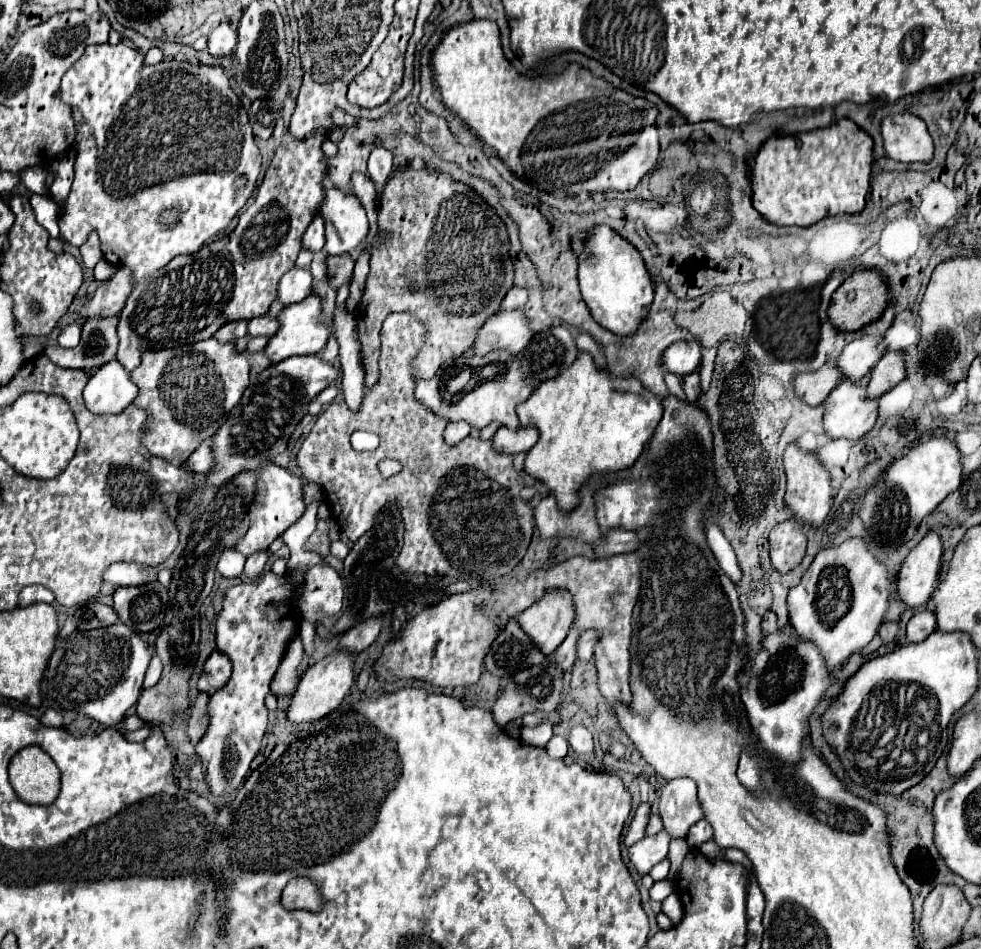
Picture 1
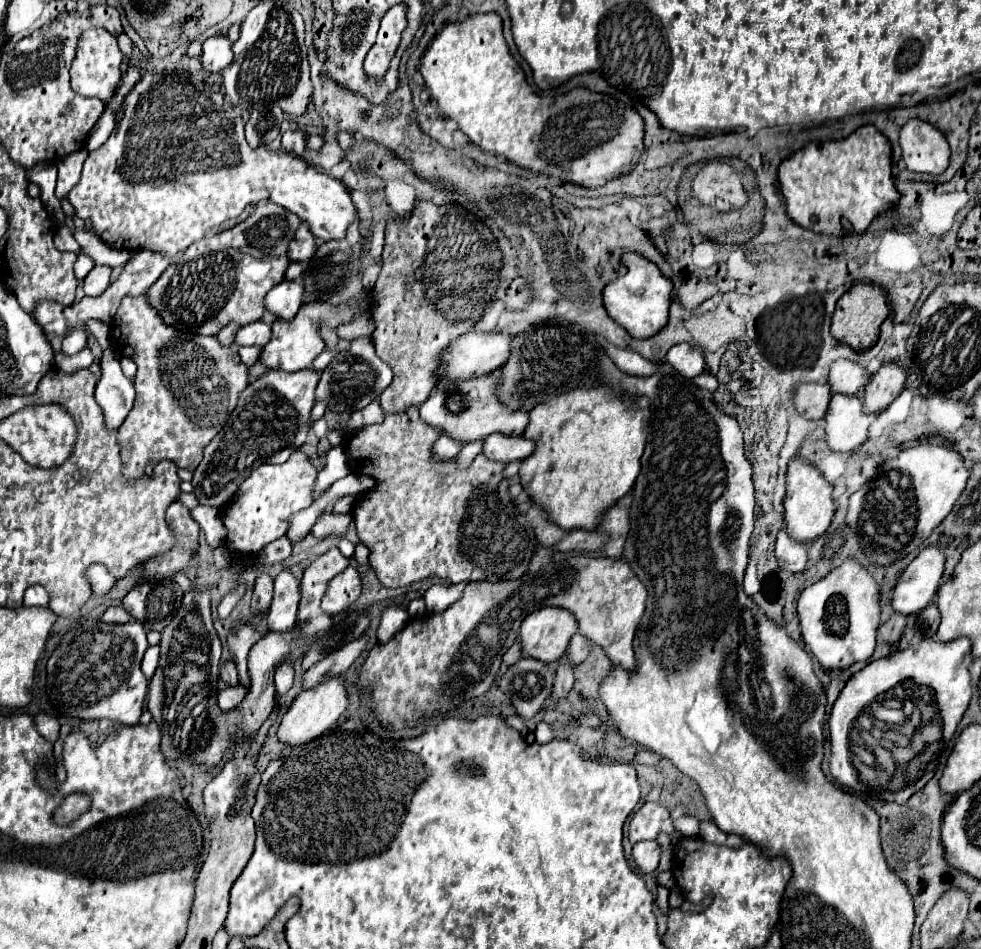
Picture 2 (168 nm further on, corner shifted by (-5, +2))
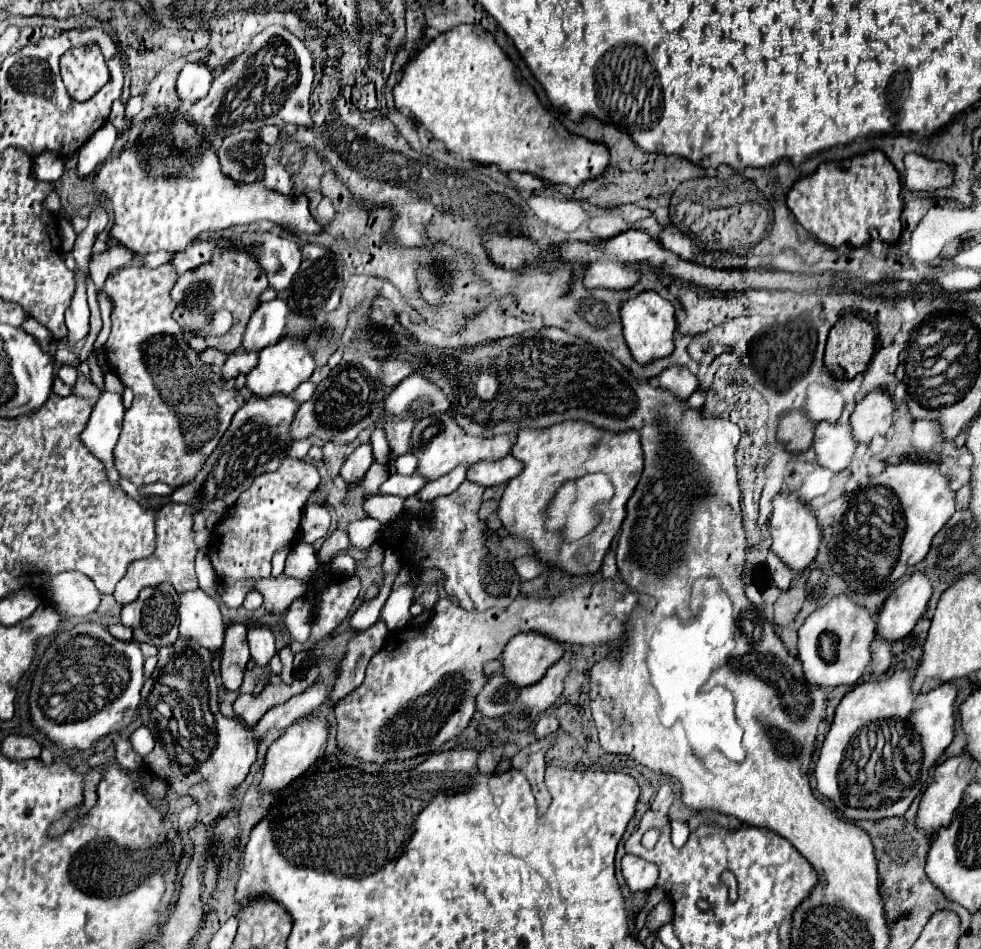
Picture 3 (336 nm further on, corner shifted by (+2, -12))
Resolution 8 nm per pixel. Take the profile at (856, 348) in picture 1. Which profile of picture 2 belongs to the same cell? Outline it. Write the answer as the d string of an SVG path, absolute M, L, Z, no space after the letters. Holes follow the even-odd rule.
M835 360L829 368L829 378L827 384L833 394L847 394L853 396L859 392L861 386L865 386L869 380L867 370L853 362L853 360Z

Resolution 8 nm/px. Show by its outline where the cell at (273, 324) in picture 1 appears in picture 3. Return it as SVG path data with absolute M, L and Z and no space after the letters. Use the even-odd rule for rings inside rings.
M236 350L228 356L228 360L222 366L222 376L224 378L236 378L238 374L248 374L254 366L258 364L258 352L246 352L246 350Z

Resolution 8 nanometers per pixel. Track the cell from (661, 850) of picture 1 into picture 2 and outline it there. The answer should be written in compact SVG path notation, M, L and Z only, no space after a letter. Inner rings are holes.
M655 840L637 842L633 846L633 860L635 860L635 864L639 866L639 870L643 874L651 874L657 868L659 858L661 858L661 848Z

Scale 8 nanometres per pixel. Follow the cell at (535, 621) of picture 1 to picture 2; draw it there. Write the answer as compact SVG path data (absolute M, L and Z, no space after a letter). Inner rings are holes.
M541 608L527 616L519 628L523 656L545 664L557 662L571 636L577 632L577 622L563 608Z

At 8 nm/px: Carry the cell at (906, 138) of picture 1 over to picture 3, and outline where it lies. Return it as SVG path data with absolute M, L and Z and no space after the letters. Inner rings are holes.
M918 154L904 156L904 184L910 190L938 190L952 184L952 168L946 162L936 162Z

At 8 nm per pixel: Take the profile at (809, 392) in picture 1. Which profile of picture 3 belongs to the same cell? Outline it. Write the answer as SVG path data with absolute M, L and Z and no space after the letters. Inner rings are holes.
M792 410L780 420L778 440L792 452L806 450L812 446L814 428L814 422L802 410Z

